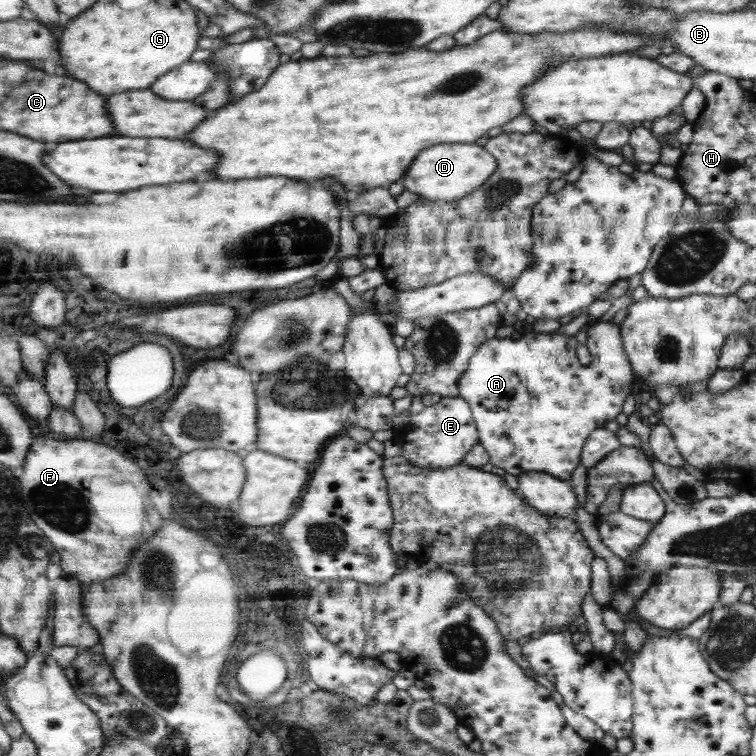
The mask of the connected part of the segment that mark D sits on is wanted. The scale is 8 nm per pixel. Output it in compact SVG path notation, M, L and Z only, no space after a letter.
M474 142L442 143L426 149L418 156L403 177L404 190L430 200L461 199L482 187L498 168L497 158Z

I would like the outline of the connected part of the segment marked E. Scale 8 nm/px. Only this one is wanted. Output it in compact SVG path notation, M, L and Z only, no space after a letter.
M441 397L436 404L412 415L408 425L410 432L406 438L397 438L396 443L402 448L401 455L422 469L438 469L462 463L480 439L472 406L462 397Z

